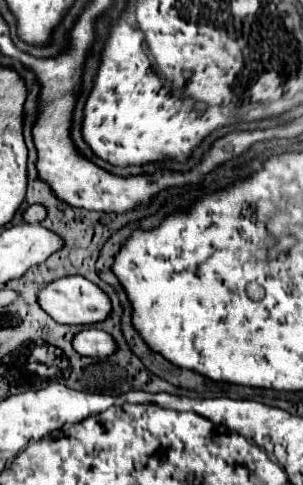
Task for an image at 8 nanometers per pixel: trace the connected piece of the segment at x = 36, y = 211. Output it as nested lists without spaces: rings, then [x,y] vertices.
[[[31,205],[27,211],[25,211],[25,221],[27,223],[41,223],[47,215],[47,209],[43,205]]]

